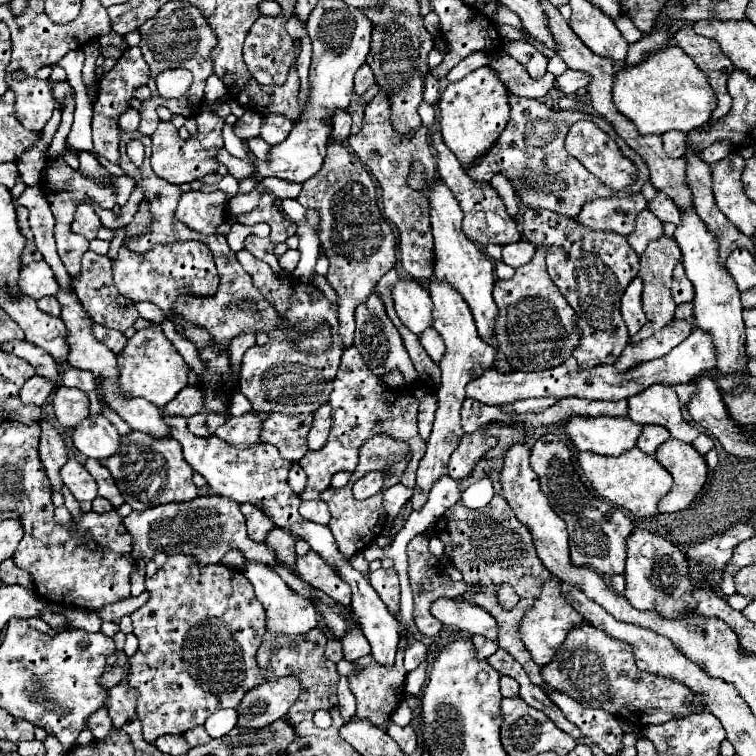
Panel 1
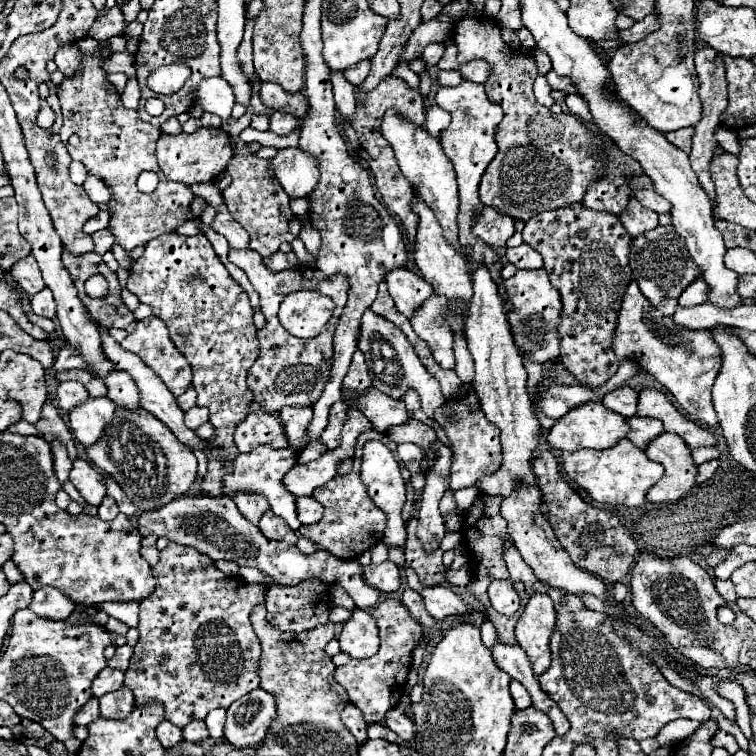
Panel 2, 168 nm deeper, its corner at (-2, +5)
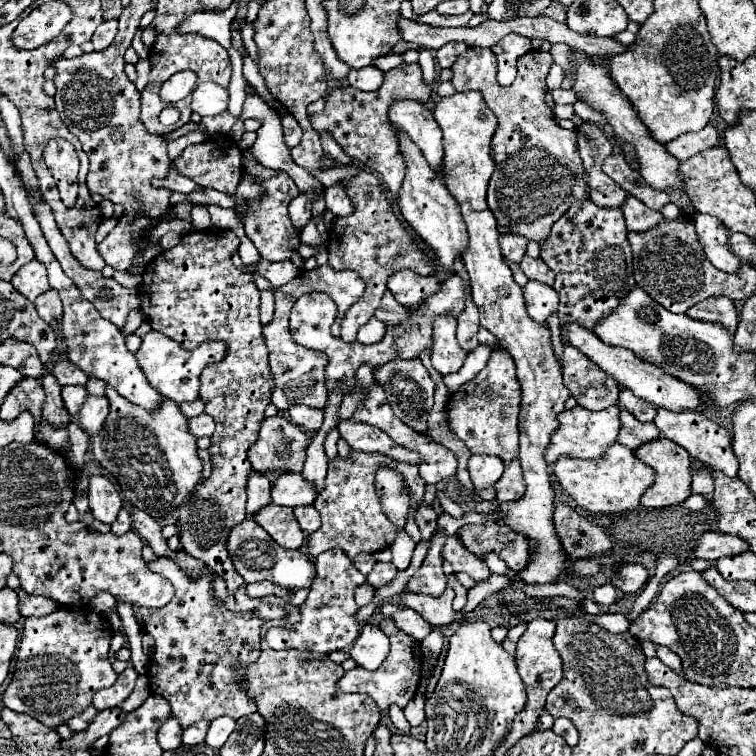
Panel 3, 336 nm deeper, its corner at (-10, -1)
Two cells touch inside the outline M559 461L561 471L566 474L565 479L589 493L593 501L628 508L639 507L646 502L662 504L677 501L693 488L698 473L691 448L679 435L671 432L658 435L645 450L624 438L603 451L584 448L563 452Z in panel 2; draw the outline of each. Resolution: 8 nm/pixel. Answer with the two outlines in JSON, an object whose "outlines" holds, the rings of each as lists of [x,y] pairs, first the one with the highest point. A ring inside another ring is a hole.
{"outlines":[[[[663,432],[647,444],[645,455],[664,467],[663,477],[647,491],[646,502],[670,503],[681,499],[693,488],[698,465],[693,463],[692,450],[679,435]]],[[[629,439],[617,441],[613,447],[603,451],[579,449],[574,452],[563,452],[559,458],[565,479],[571,485],[578,486],[589,493],[593,501],[606,506],[639,507],[646,503],[647,491],[663,477],[664,467],[645,455]]]]}

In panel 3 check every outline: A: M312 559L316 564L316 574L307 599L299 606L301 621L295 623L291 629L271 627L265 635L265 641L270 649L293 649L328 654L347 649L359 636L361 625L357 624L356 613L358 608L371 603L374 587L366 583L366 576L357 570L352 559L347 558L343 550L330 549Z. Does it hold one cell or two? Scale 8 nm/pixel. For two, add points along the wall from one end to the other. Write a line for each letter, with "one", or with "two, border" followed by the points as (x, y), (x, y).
A: two, border (365, 583), (360, 584), (353, 592), (353, 600), (358, 607)

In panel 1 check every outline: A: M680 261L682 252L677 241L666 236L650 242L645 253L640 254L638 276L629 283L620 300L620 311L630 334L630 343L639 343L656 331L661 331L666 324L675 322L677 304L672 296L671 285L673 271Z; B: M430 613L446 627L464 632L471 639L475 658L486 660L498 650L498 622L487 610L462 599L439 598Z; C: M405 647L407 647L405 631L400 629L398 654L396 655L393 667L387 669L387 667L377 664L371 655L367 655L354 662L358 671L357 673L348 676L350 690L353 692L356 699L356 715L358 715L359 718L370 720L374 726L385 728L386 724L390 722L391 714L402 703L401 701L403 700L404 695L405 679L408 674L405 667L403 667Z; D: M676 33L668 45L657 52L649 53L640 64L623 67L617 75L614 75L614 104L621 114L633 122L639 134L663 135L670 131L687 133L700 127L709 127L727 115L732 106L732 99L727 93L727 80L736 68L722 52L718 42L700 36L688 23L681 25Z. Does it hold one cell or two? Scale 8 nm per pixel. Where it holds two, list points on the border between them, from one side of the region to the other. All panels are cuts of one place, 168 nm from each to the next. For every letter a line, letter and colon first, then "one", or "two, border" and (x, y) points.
A: two, border (639, 275), (643, 285), (641, 304), (645, 320), (639, 329), (630, 336)
B: two, border (469, 638), (472, 635), (479, 634), (497, 642)
C: one
D: two, border (670, 43), (682, 49), (693, 60), (715, 94), (715, 107), (705, 126)

